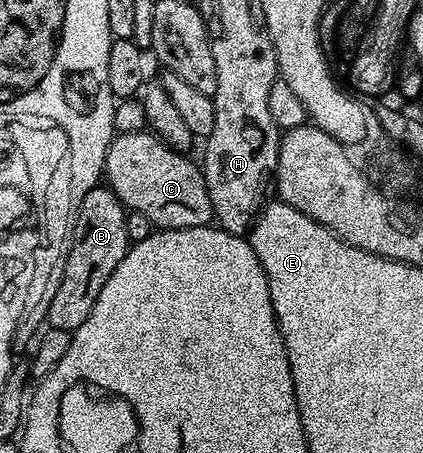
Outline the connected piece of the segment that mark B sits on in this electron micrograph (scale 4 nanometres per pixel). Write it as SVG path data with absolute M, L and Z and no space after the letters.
M97 187L86 191L72 231L72 239L63 258L64 271L59 274L61 283L54 299L47 305L47 324L54 329L74 331L86 323L94 303L98 299L98 291L110 279L114 267L122 263L128 254L130 242L126 235L126 210L120 200L107 187Z

